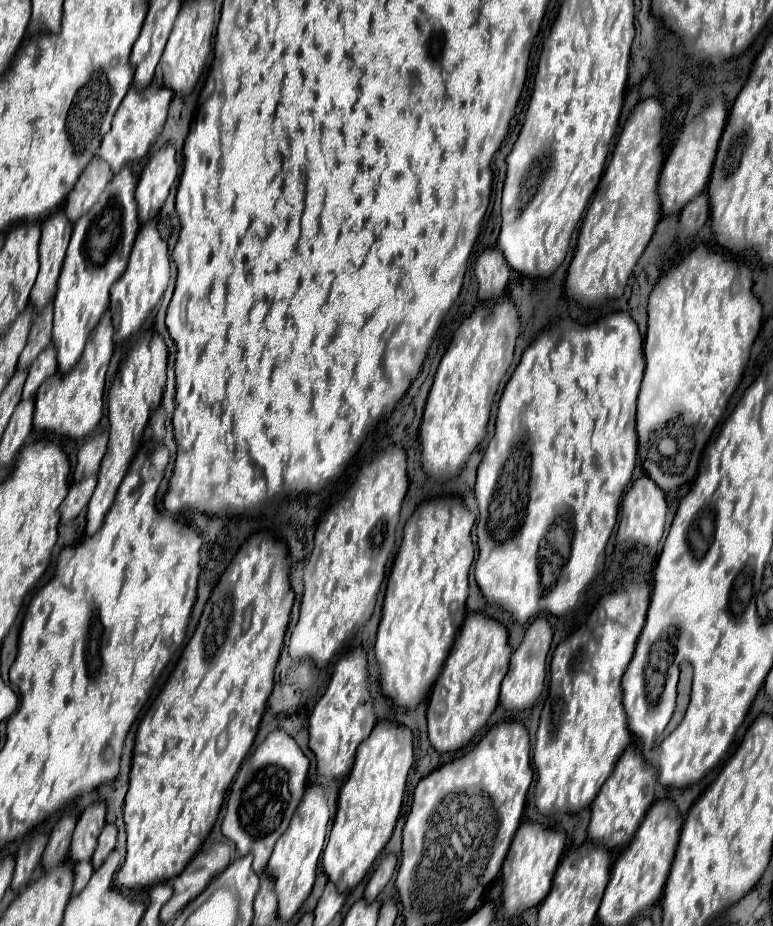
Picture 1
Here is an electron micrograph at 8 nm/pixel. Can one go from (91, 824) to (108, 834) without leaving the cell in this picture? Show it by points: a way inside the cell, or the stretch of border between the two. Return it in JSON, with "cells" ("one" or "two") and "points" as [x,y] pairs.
{"cells":"two","points":[[91,860],[98,844],[98,837],[100,836],[102,829],[107,825],[107,823]]}

